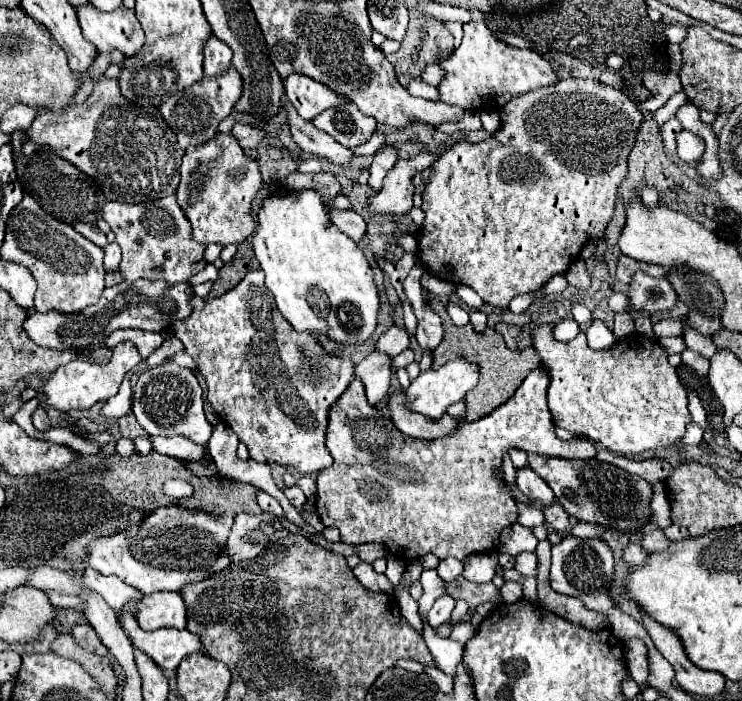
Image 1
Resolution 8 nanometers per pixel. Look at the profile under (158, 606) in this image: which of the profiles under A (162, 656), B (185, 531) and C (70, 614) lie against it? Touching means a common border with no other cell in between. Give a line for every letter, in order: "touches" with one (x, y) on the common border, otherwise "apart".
A: touches (158, 628)
B: touches (161, 591)
C: apart

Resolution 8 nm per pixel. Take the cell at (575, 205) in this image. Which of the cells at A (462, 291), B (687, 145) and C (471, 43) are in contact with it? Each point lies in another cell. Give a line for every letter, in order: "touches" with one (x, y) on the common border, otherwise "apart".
A: touches (473, 290)
B: apart
C: touches (528, 92)

